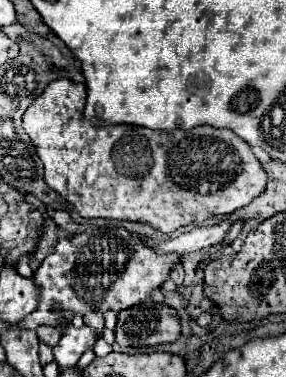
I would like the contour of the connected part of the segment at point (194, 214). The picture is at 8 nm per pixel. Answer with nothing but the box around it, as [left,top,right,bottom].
[23,79,267,233]

